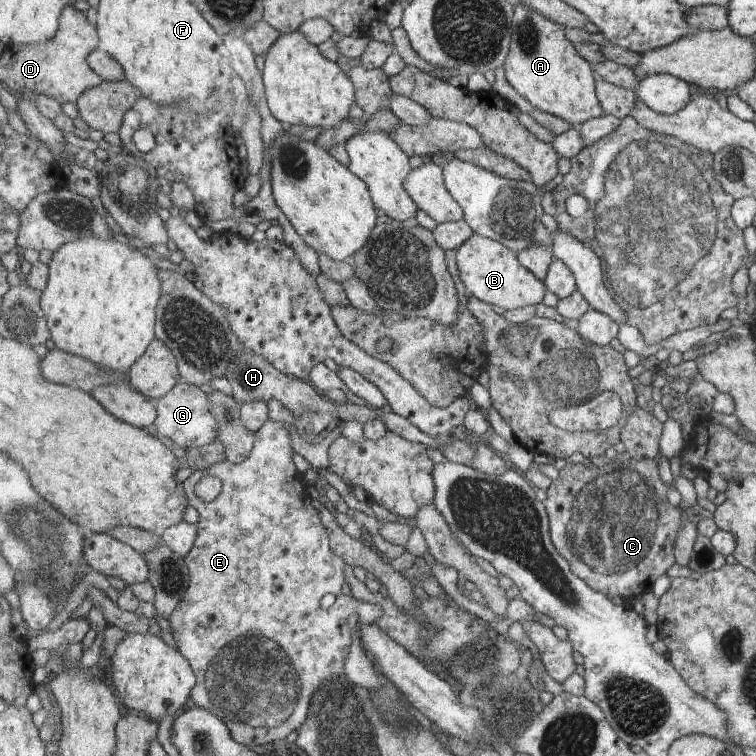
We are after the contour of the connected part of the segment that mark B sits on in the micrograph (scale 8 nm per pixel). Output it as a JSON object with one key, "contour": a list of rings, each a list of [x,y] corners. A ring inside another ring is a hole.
{"contour":[[[475,234],[456,254],[457,270],[468,294],[505,310],[544,303],[548,294],[543,280],[521,265],[519,257],[497,240]]]}

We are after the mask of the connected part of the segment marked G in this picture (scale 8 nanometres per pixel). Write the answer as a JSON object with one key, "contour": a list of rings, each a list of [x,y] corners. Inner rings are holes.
{"contour":[[[181,380],[167,395],[156,400],[158,417],[155,422],[155,430],[157,433],[170,438],[176,445],[185,450],[201,448],[217,440],[219,427],[222,424],[213,414],[208,396],[209,394],[203,392],[201,388],[195,388],[195,385]]]}

